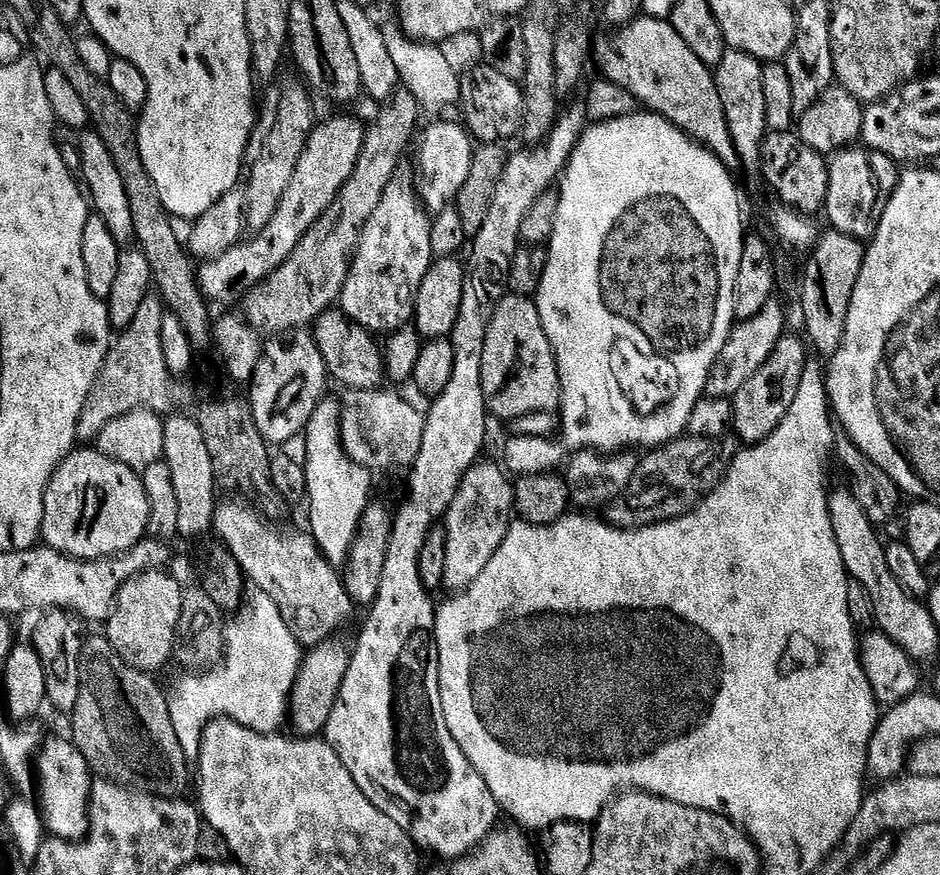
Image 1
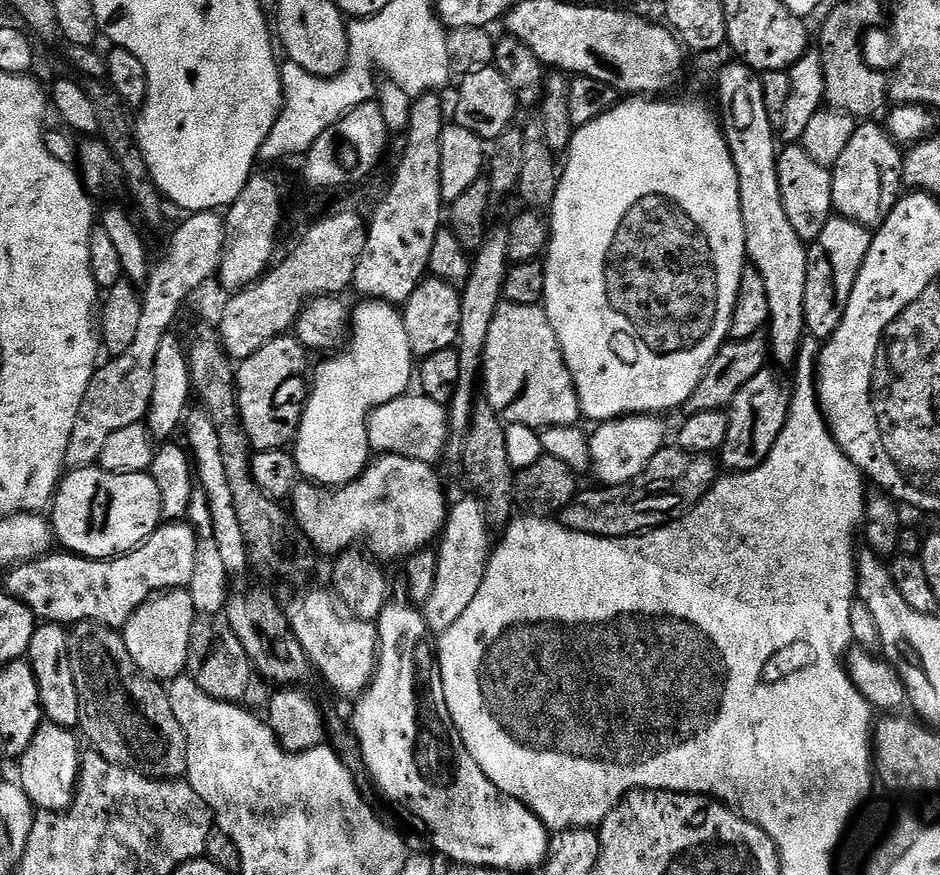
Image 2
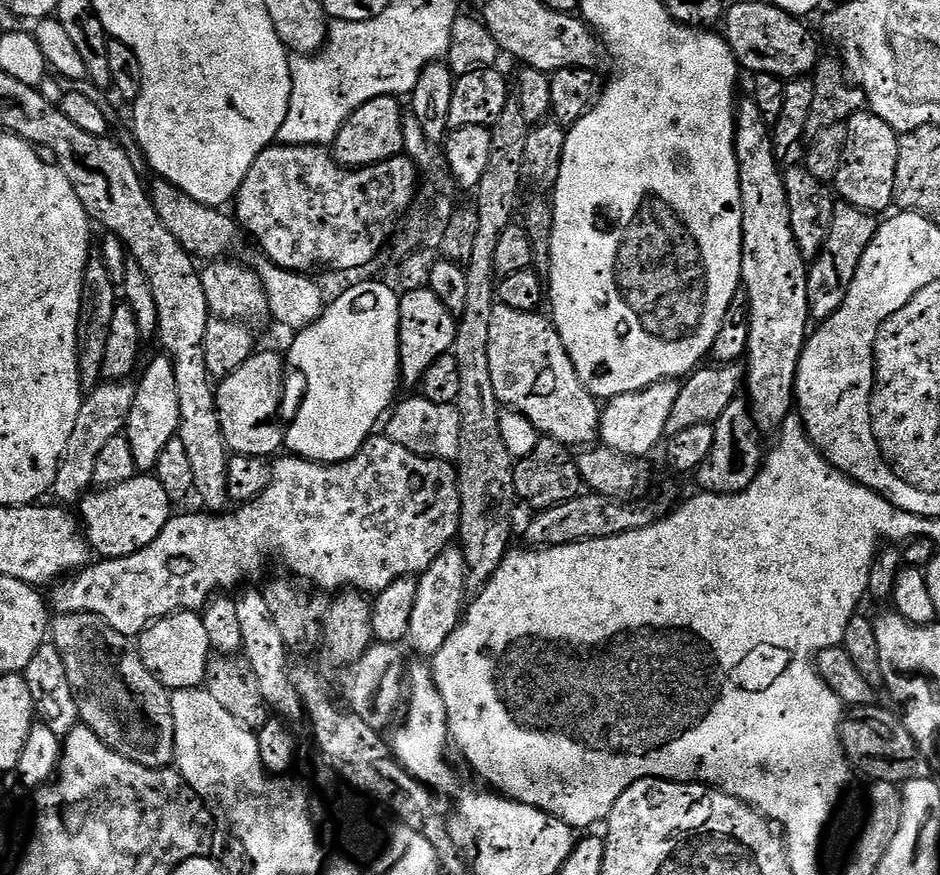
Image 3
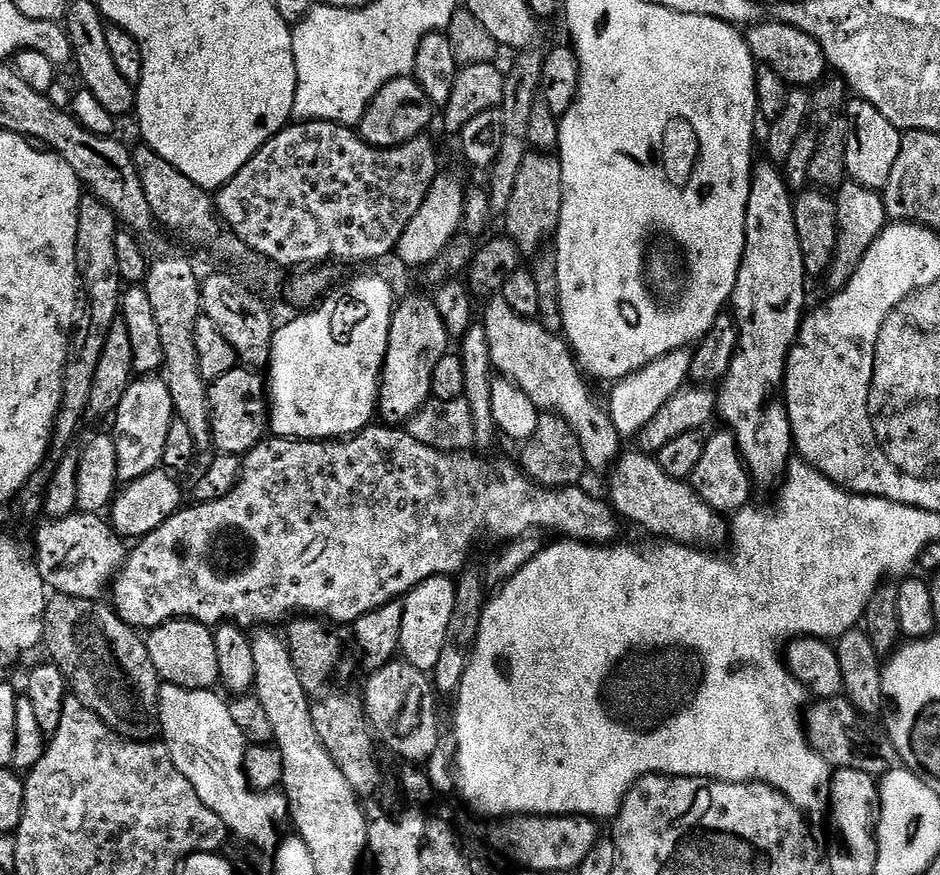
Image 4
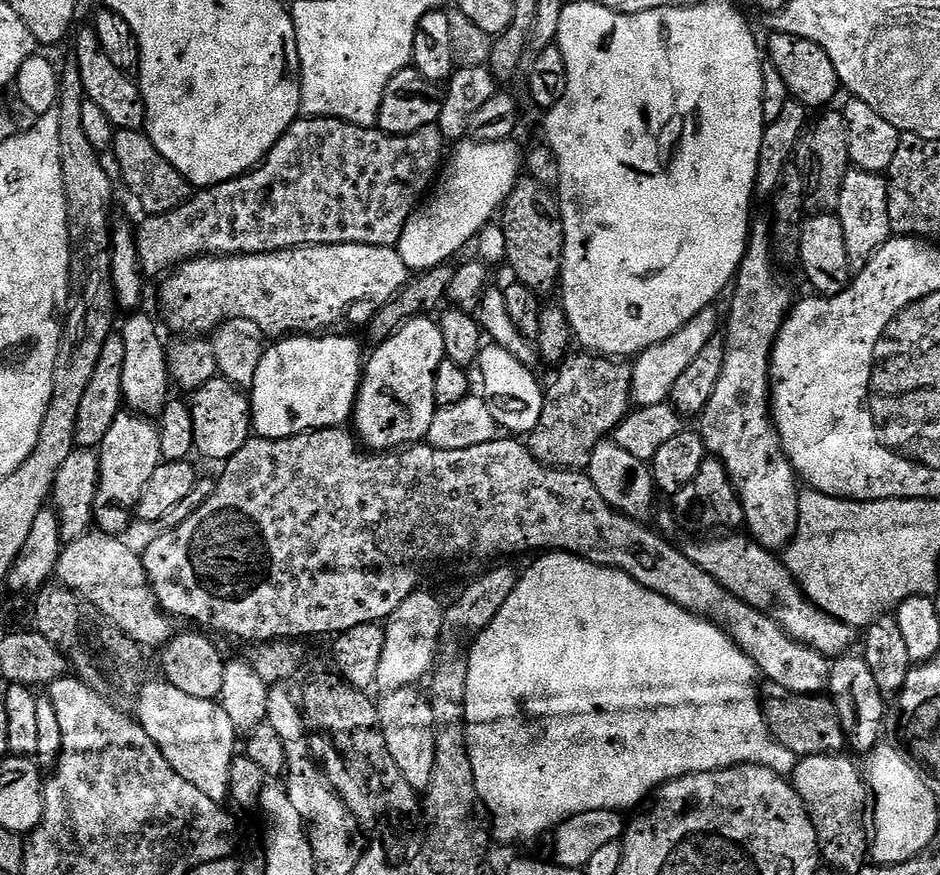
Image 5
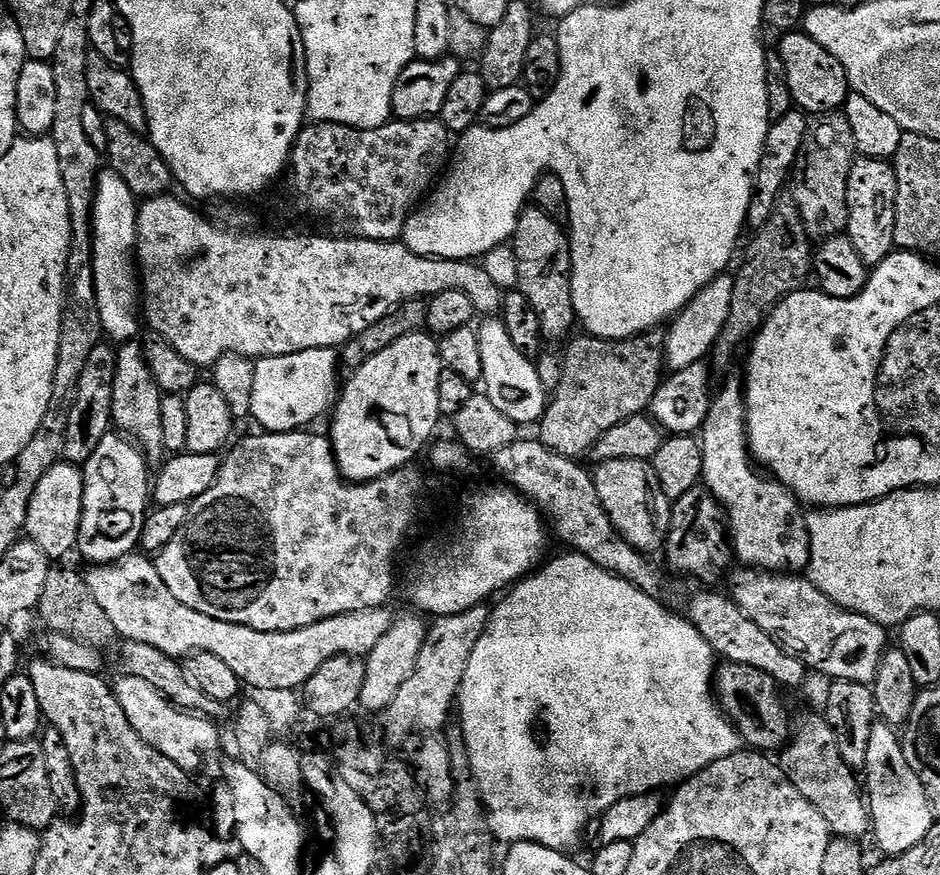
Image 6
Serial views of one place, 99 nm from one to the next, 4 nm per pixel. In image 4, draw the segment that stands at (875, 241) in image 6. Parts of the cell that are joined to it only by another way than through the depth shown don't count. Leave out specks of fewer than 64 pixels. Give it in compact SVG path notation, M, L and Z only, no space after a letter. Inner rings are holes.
M845 182L835 193L836 213L838 214L838 242L834 250L832 265L828 267L826 281L828 292L835 294L856 279L858 266L862 266L862 258L866 258L866 250L874 246L874 242L883 234L889 223L884 205L884 197L880 192L870 191L857 184Z

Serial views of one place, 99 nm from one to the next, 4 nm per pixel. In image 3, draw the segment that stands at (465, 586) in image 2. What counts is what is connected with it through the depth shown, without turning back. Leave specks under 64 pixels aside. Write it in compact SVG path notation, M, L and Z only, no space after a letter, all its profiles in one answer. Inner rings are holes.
M453 546L447 548L425 572L421 572L416 581L418 598L414 598L414 614L410 614L408 640L424 658L431 658L438 650L442 650L446 638L450 638L450 634L462 619L466 608L465 574L464 555L459 547Z

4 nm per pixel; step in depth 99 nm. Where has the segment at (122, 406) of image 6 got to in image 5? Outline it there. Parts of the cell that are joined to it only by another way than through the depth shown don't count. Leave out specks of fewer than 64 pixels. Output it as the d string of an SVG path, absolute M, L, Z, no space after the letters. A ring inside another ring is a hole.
M132 314L124 324L124 329L119 329L126 354L122 369L122 398L123 407L133 414L145 418L159 417L160 411L167 406L170 399L170 381L168 378L168 349L166 340L160 337L156 324L148 316Z

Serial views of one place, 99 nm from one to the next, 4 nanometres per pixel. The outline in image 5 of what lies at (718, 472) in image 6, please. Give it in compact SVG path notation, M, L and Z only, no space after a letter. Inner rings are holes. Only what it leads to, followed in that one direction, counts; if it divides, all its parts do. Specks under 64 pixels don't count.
M756 218L750 224L748 249L736 271L734 287L730 292L732 309L728 312L728 320L726 316L728 332L723 333L726 362L722 362L722 374L718 378L718 386L714 386L714 394L710 394L710 402L706 402L706 410L698 417L698 431L709 457L720 460L726 474L730 474L730 482L742 502L747 535L763 548L783 550L792 543L792 537L798 530L798 502L802 488L796 471L790 466L782 450L780 435L772 421L770 366L772 351L784 319L794 307L794 292L780 281L780 276L776 273L778 260L774 255L773 225L767 219L764 220Z

